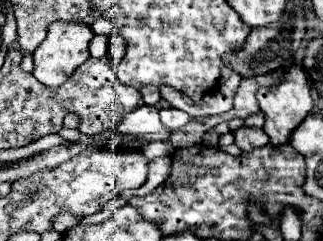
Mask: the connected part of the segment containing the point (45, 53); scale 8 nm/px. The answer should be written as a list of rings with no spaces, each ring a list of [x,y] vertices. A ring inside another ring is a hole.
[[[52,22],[48,26],[48,34],[42,40],[42,44],[34,50],[34,76],[36,80],[40,80],[46,86],[60,86],[62,82],[66,82],[66,78],[82,64],[86,62],[86,58],[90,58],[88,52],[88,44],[92,40],[94,32],[88,24],[82,22]]]

